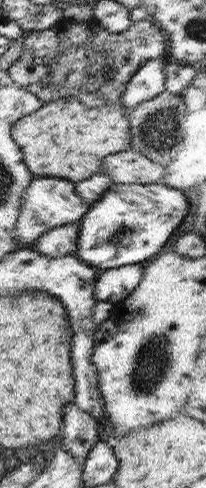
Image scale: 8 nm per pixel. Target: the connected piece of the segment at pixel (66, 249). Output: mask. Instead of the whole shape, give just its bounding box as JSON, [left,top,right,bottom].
[35,222,79,258]

